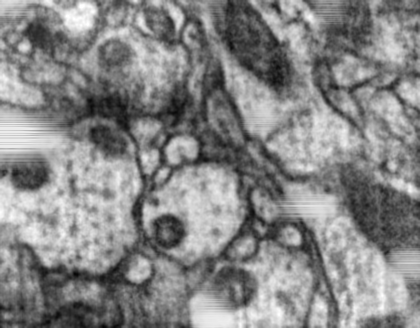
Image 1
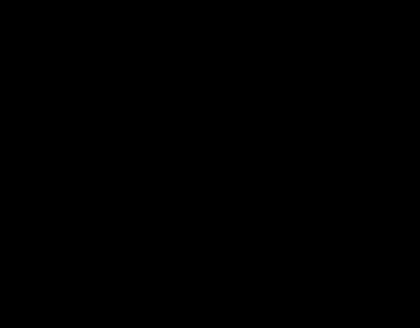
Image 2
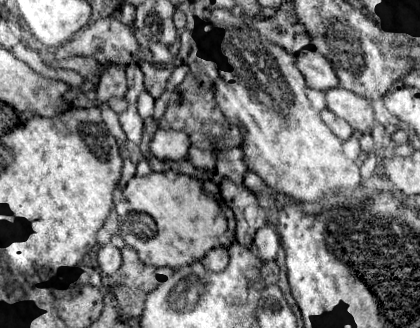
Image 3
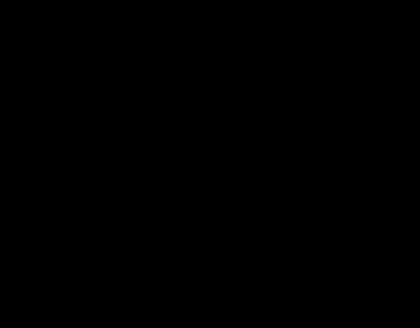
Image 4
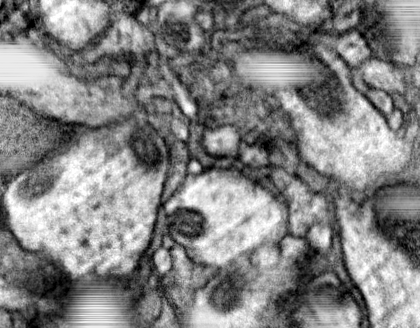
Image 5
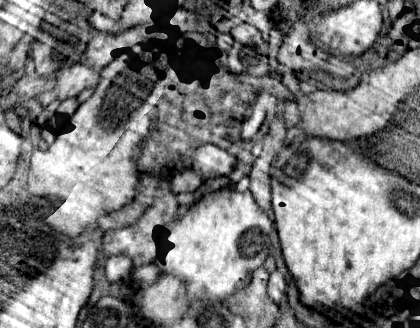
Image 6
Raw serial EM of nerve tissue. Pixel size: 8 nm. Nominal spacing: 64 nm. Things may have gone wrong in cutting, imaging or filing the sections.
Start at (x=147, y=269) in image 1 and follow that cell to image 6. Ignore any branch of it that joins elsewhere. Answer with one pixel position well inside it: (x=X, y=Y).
(x=277, y=286)

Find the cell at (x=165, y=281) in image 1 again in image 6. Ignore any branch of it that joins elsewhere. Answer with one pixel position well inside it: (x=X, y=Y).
(x=259, y=313)

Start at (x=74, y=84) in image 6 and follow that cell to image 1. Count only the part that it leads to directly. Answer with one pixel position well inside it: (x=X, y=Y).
(x=385, y=104)

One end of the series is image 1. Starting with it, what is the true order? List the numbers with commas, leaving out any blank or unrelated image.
1, 3, 5, 6

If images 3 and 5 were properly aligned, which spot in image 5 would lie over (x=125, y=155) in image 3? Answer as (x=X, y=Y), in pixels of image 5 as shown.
(x=174, y=155)

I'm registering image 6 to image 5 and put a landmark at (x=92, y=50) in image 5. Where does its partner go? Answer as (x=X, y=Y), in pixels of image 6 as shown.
(x=331, y=64)

